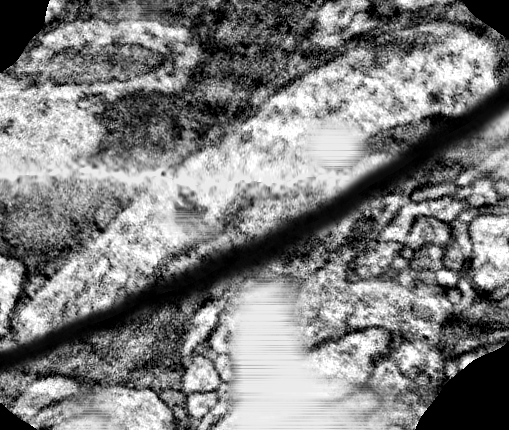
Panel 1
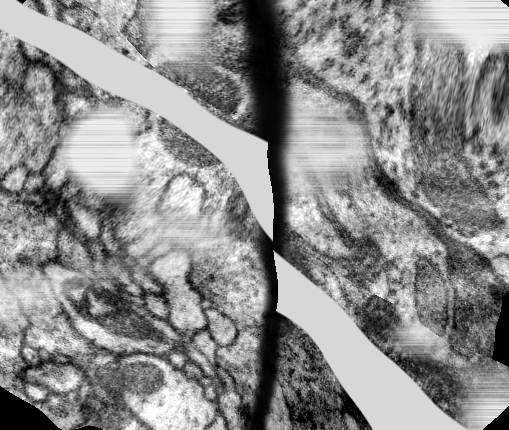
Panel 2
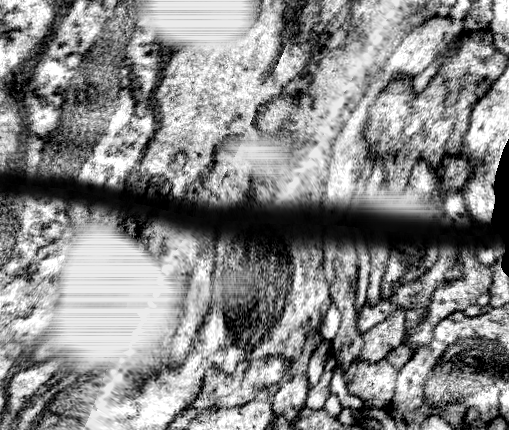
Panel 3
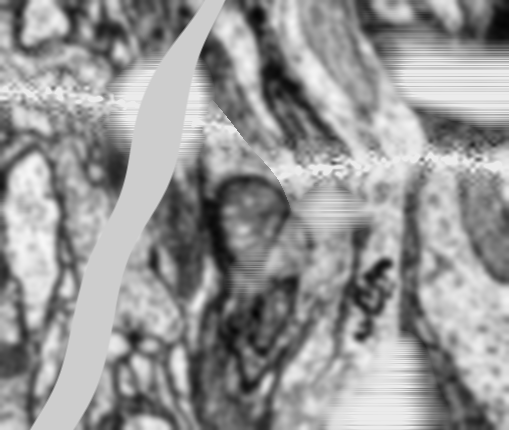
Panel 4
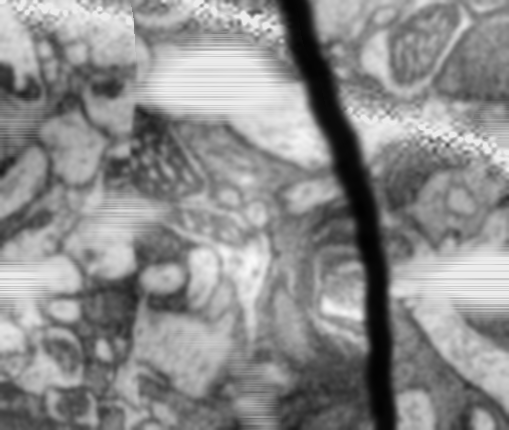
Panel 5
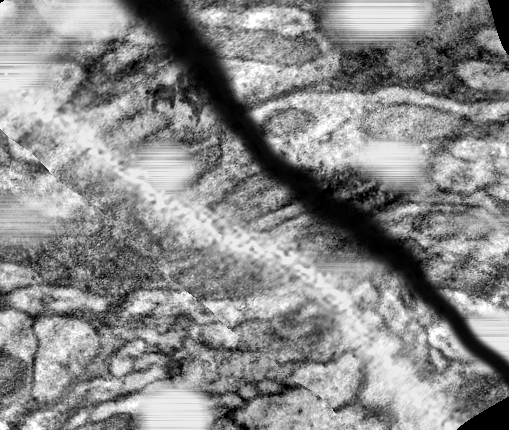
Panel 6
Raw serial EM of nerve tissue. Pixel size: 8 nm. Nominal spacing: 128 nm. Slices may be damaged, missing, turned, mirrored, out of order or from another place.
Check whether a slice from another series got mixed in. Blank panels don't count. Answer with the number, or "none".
5

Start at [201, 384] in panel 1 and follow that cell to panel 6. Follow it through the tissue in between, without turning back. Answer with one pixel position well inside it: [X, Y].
[134, 348]

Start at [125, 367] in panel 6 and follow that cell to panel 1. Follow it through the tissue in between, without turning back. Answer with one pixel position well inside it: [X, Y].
[196, 405]

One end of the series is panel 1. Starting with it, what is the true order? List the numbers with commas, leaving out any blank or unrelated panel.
1, 4, 6, 2, 3

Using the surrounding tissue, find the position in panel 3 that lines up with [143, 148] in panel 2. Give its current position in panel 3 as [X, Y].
[290, 341]

